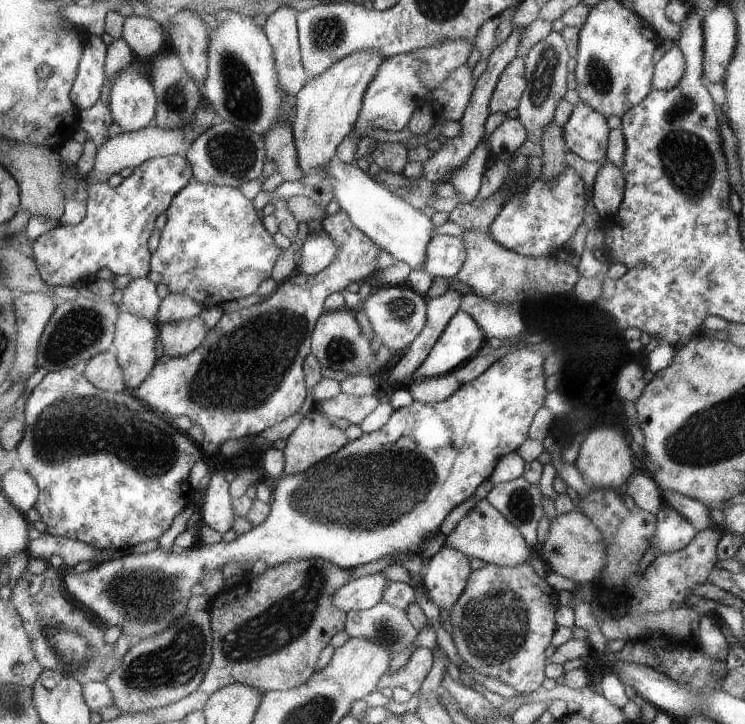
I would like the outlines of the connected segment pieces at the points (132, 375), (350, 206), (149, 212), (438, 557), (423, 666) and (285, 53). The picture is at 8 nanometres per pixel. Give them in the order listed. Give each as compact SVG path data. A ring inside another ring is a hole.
M122 312L116 322L113 350L124 370L125 392L143 384L160 359L157 356L159 326L149 319Z
M337 156L327 167L333 176L330 180L333 198L338 200L341 210L352 218L353 224L395 260L406 262L414 269L423 267L428 260L429 245L436 234L431 217L376 182L357 163L341 162Z
M169 155L152 158L133 168L133 172L122 183L111 188L107 183L95 183L89 176L87 188L88 213L78 225L58 225L51 231L37 236L31 244L31 254L39 268L41 278L49 286L72 286L82 280L88 284L101 268L108 268L114 276L148 277L152 271L152 252L149 252L149 238L155 234L157 218L167 212L169 205L190 182L194 180L192 164L183 155Z
M444 546L436 555L431 558L428 569L423 576L424 586L429 598L438 606L442 606L451 613L456 606L460 596L468 586L469 577L473 574L469 566L470 558L458 550Z
M427 647L417 648L409 660L399 669L388 670L380 680L378 690L382 688L404 688L407 692L415 694L423 686L425 679L432 671L436 654Z
M282 6L269 16L263 27L276 52L280 85L284 91L297 96L309 80L302 61L298 10L295 7Z

